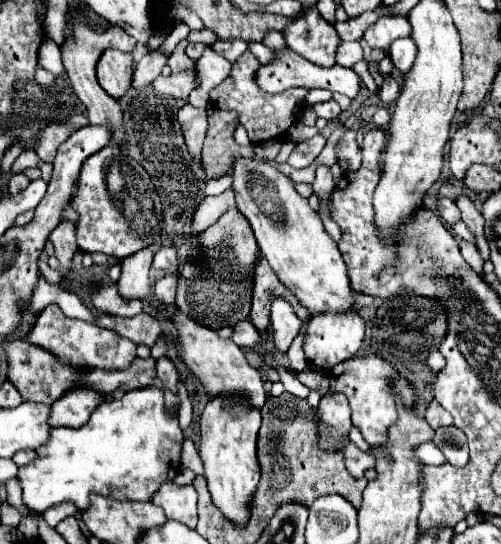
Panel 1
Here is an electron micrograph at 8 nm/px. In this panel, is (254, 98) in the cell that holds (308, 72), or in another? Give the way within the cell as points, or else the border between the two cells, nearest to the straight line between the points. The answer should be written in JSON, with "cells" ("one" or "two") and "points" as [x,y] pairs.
{"cells":"two","points":[[259,64],[257,74],[255,74],[255,82],[262,91],[279,94],[292,87],[306,88],[307,90]]}

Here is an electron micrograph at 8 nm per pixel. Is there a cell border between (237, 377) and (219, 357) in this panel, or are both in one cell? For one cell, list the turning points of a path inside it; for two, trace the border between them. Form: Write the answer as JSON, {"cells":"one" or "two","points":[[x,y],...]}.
{"cells":"one","points":[[227,365]]}

